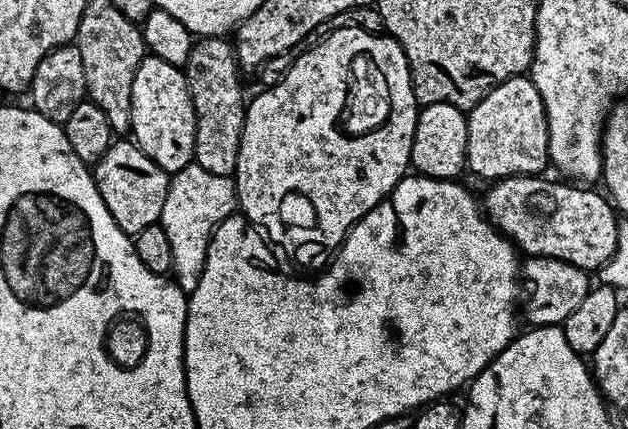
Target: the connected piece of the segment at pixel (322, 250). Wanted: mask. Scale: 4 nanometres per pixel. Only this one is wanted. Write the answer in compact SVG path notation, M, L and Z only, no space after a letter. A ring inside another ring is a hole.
M347 27L346 29L335 29L328 33L319 44L311 45L306 53L297 56L293 66L285 72L280 81L276 81L273 85L262 88L260 91L262 93L254 101L252 98L245 107L245 122L239 143L239 163L235 174L237 203L240 212L246 219L262 230L268 240L270 237L287 256L293 257L295 264L302 265L305 269L320 271L329 264L335 250L345 242L345 237L356 221L363 219L363 215L370 213L380 201L385 200L394 187L401 182L401 178L406 176L407 170L410 168L411 143L415 135L419 112L419 106L413 94L413 76L409 74L409 64L405 53L394 37L368 33L359 27ZM317 57L321 57L327 63L327 69L333 59L333 63L337 63L337 67L341 67L345 73L345 93L343 93L341 109L307 109L307 107L311 107L311 101L307 97L311 97L311 93L315 95L315 85L317 85L315 77L321 77L321 71L317 71L317 63L311 63L311 59L317 59Z

